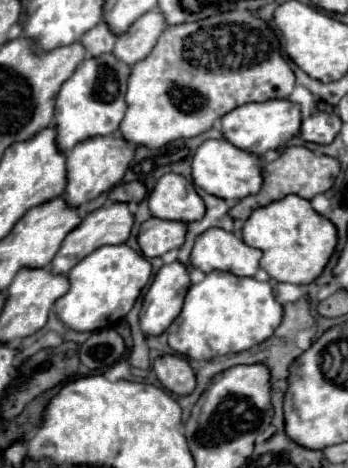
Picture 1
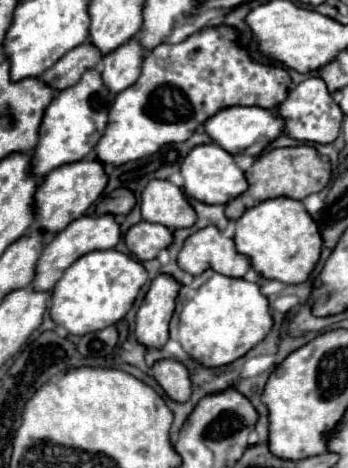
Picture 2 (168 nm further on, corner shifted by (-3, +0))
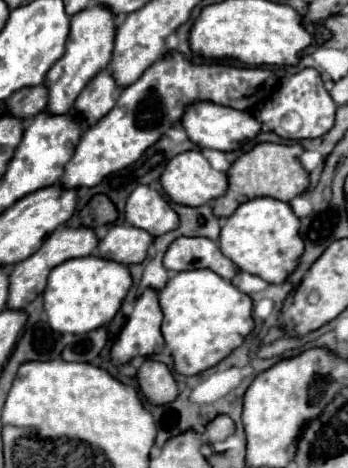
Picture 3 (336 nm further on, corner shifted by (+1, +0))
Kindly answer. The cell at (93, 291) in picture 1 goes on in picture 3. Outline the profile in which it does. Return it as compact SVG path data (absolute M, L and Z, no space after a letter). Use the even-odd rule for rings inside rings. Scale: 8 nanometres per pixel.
M94 255L68 259L54 267L48 277L48 285L44 291L44 311L48 315L48 325L58 333L74 335L104 327L118 313L130 285L132 277L126 265L106 261Z

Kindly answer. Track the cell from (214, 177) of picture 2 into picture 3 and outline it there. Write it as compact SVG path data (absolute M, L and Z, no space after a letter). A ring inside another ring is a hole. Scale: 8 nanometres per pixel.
M186 151L186 153L180 153L174 159L170 159L170 163L166 165L166 171L160 175L160 183L162 183L164 193L174 203L188 205L188 207L206 205L208 201L220 197L228 187L226 175L216 171L200 151Z

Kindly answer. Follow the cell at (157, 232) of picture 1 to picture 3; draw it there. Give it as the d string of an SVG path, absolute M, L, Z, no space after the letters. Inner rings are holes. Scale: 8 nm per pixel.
M114 225L106 233L106 237L100 239L96 255L122 265L142 263L152 241L154 237L144 229L130 225Z

